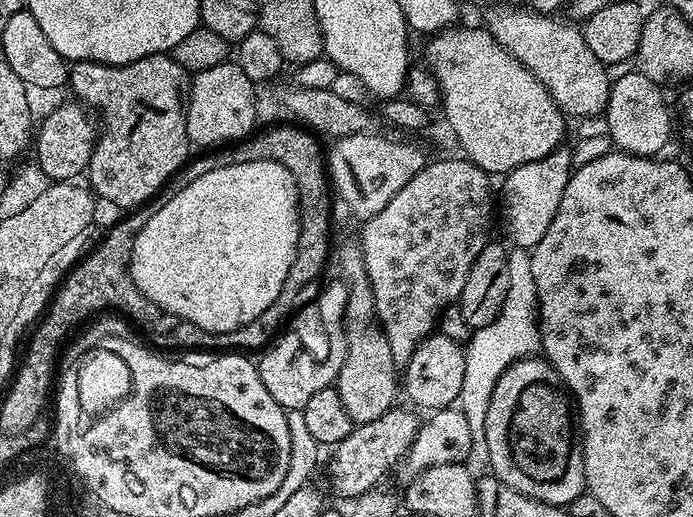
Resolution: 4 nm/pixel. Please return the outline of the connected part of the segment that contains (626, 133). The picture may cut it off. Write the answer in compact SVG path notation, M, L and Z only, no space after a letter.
M634 70L624 78L620 78L610 84L608 89L608 106L606 117L608 116L607 135L611 136L613 145L621 152L629 152L631 156L655 157L668 144L668 139L672 136L672 120L668 117L668 104L664 101L664 96L660 93L661 85L643 74Z

